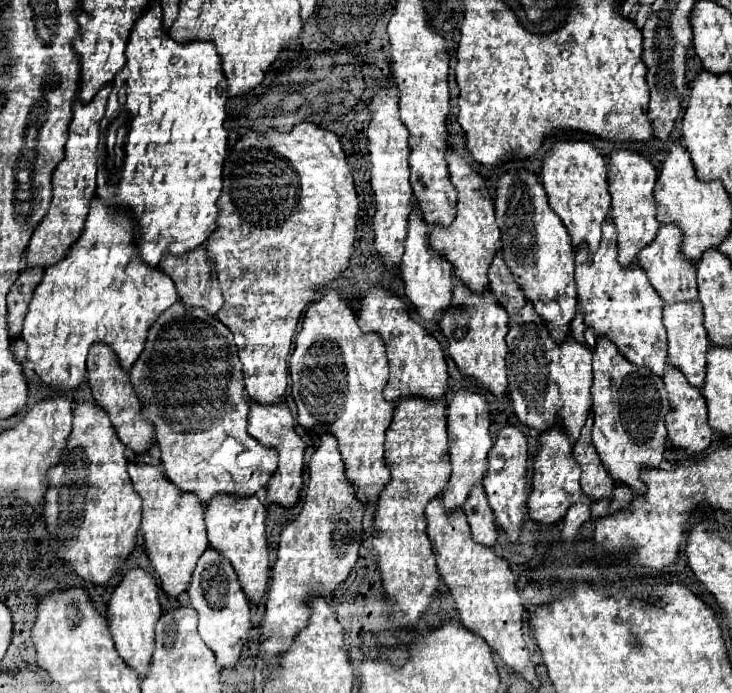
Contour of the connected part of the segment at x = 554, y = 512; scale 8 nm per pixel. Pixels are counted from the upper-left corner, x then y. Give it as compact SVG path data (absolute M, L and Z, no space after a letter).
M553 427L539 437L539 451L533 459L533 491L527 501L527 513L533 521L541 525L555 525L559 523L567 509L579 501L581 489L579 489L579 475L581 467L573 461L571 455L571 441L565 433L561 433L559 427Z

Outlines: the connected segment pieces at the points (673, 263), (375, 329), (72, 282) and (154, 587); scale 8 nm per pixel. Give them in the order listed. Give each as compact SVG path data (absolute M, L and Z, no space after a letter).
M661 225L657 237L647 245L639 255L637 263L641 269L645 269L651 285L659 293L659 297L665 303L677 303L677 301L695 301L697 299L697 283L695 283L695 265L685 261L681 255L681 231L675 225Z
M373 287L369 289L367 297L359 301L359 327L365 333L377 333L385 347L389 357L389 381L385 385L385 399L395 405L403 397L423 397L425 401L439 401L447 395L447 363L443 357L443 349L439 341L429 335L419 323L413 323L413 319L407 313L405 303L389 293L385 287Z
M93 197L83 235L63 261L45 271L35 289L21 333L27 343L25 361L33 363L43 385L61 393L77 391L83 385L85 361L93 343L109 345L123 371L129 373L141 355L149 327L177 299L173 281L139 259L133 219L125 211L111 213Z
M129 569L123 575L123 581L115 587L111 601L109 601L109 629L115 641L115 647L125 663L129 663L131 669L141 677L149 671L149 657L153 655L153 629L155 623L161 617L161 605L159 605L159 585L157 581L145 571L145 569Z

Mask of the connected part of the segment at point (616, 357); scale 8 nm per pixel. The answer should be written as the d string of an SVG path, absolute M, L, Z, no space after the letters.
M599 339L599 341L597 341L597 347L595 347L595 351L593 351L593 387L591 387L591 395L593 395L593 419L595 419L591 435L593 435L593 445L595 445L595 449L597 449L599 457L601 457L603 467L607 469L607 473L613 477L615 483L627 485L635 495L645 493L645 483L641 481L641 469L647 469L647 467L661 467L663 461L665 461L663 453L667 451L667 443L669 443L669 439L667 439L667 429L665 429L665 415L669 413L669 397L667 397L663 379L661 379L661 377L655 377L655 375L653 375L649 369L645 369L645 367L637 367L637 365L629 363L629 361L617 351L617 347L615 347L613 343L609 343L609 339Z

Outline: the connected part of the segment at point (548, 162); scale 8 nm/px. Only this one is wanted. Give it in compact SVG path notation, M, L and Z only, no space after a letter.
M557 141L543 163L543 187L547 191L549 207L559 215L575 249L587 245L597 251L601 241L601 225L611 209L611 195L607 191L607 169L603 155L589 141Z

